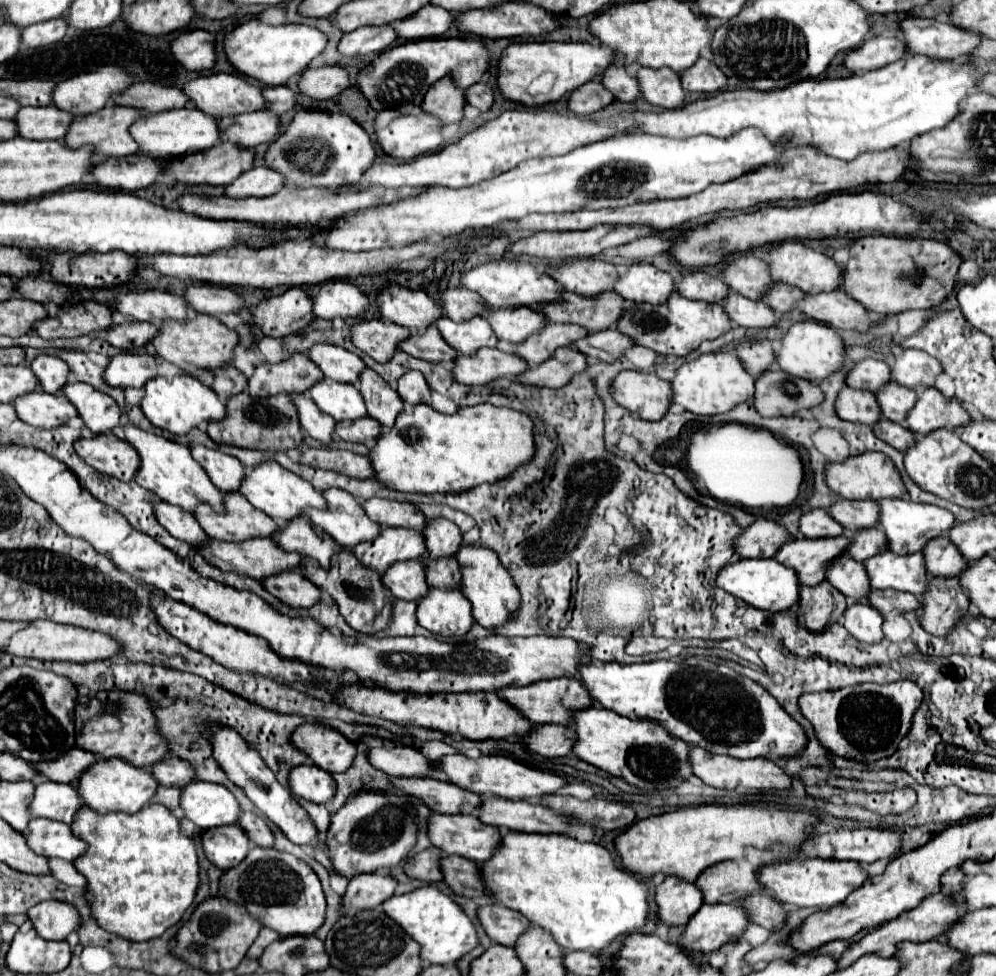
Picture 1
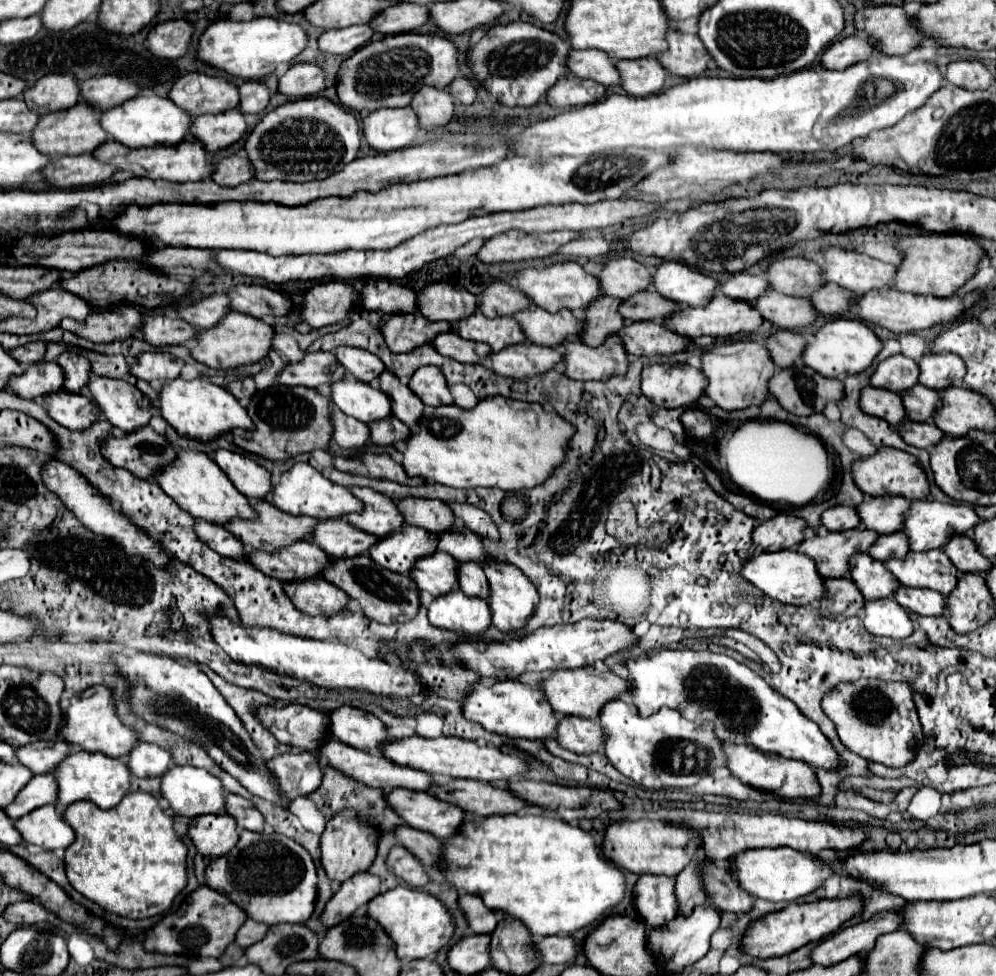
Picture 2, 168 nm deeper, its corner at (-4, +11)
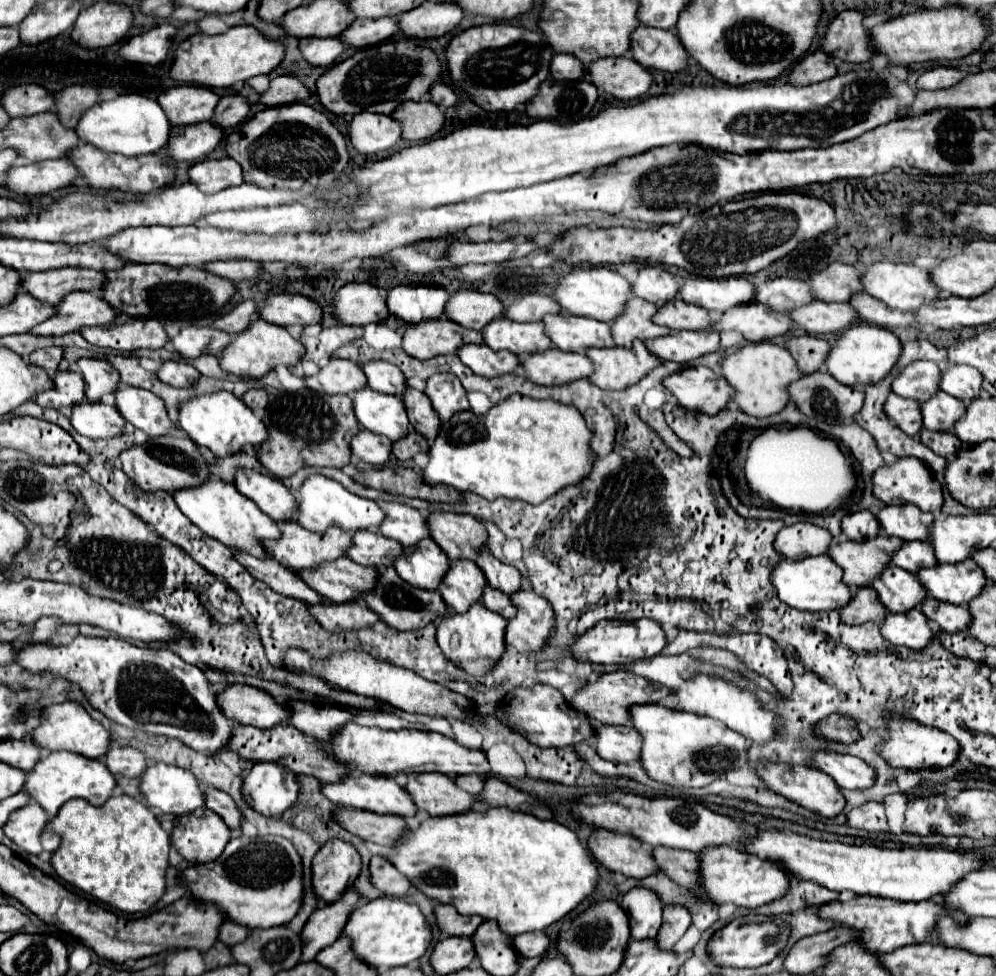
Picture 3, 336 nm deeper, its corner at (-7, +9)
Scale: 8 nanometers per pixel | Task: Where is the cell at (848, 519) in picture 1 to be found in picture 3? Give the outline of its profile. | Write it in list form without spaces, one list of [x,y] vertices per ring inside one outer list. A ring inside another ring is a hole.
[[[900,504],[900,506],[884,506],[876,514],[876,518],[884,534],[910,542],[928,538],[928,522],[932,520],[932,514],[922,512],[914,504]]]

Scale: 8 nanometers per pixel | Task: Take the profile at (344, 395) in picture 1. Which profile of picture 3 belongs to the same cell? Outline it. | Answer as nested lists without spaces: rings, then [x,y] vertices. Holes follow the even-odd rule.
[[[364,386],[352,394],[352,408],[358,422],[376,434],[388,436],[392,442],[396,438],[404,438],[410,430],[410,422],[406,418],[404,402],[400,396],[380,394]]]

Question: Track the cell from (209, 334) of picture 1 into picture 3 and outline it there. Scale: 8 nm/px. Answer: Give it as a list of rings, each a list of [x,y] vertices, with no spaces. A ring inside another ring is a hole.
[[[256,318],[244,332],[236,334],[230,340],[230,344],[218,354],[218,362],[220,362],[220,368],[228,374],[234,374],[240,378],[262,378],[268,370],[276,368],[278,364],[294,366],[302,358],[302,354],[304,354],[304,348],[300,340],[292,338],[286,328],[268,324],[262,318]]]

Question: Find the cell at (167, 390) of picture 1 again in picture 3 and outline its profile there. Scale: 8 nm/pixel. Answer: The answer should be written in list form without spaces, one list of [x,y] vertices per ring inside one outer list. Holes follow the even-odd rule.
[[[220,390],[220,392],[212,392],[212,394],[200,394],[194,398],[188,398],[184,402],[180,402],[178,408],[178,426],[198,444],[198,446],[206,446],[212,450],[214,456],[222,458],[222,456],[230,456],[242,450],[242,446],[250,444],[250,446],[260,446],[260,442],[266,440],[266,426],[262,424],[262,420],[258,420],[252,410],[234,394]]]

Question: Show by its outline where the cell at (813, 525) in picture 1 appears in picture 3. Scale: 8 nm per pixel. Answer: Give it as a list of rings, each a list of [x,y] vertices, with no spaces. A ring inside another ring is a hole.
[[[860,510],[854,514],[846,514],[842,518],[842,534],[850,540],[860,540],[864,536],[880,534],[880,526],[876,526],[876,516],[868,510]]]

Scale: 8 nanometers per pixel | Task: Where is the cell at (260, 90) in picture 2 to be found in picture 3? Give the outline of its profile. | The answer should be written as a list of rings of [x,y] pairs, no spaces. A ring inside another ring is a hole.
[[[230,94],[220,98],[220,102],[216,104],[216,114],[212,122],[216,122],[216,126],[220,128],[234,128],[248,118],[248,112],[248,102],[240,94]]]

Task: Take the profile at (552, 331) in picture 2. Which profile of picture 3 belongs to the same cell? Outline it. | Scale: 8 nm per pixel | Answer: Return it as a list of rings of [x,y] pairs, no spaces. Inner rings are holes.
[[[548,314],[542,318],[544,332],[560,350],[578,352],[592,346],[612,346],[608,324],[570,314]]]

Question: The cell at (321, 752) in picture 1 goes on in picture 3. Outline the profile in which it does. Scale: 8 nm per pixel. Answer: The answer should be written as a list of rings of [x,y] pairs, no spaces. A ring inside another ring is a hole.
[[[248,684],[228,686],[224,694],[218,694],[218,702],[220,710],[224,710],[228,718],[262,730],[288,722],[292,714],[286,704],[278,704],[268,692]]]

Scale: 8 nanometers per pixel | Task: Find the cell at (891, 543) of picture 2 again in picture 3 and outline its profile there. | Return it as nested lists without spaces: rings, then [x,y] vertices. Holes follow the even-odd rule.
[[[914,540],[914,542],[904,542],[900,550],[894,552],[892,564],[916,574],[920,566],[932,566],[936,558],[932,558],[932,550],[928,550],[926,540]]]

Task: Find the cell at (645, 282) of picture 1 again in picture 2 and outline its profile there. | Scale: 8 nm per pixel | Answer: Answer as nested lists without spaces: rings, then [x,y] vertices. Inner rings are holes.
[[[663,262],[653,274],[657,292],[681,306],[709,304],[717,292],[717,280],[691,270],[681,262]]]

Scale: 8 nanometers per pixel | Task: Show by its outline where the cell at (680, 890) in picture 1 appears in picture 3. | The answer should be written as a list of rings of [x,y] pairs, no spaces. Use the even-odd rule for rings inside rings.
[[[634,886],[622,898],[622,908],[628,912],[630,934],[634,940],[654,938],[662,926],[662,900],[660,896],[644,886]]]

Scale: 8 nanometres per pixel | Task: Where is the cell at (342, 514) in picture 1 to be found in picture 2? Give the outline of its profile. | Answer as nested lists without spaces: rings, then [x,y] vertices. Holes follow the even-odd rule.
[[[351,488],[355,498],[363,502],[363,510],[347,514],[345,520],[369,534],[385,538],[389,532],[395,532],[403,524],[403,516],[397,512],[395,502],[371,488]]]

